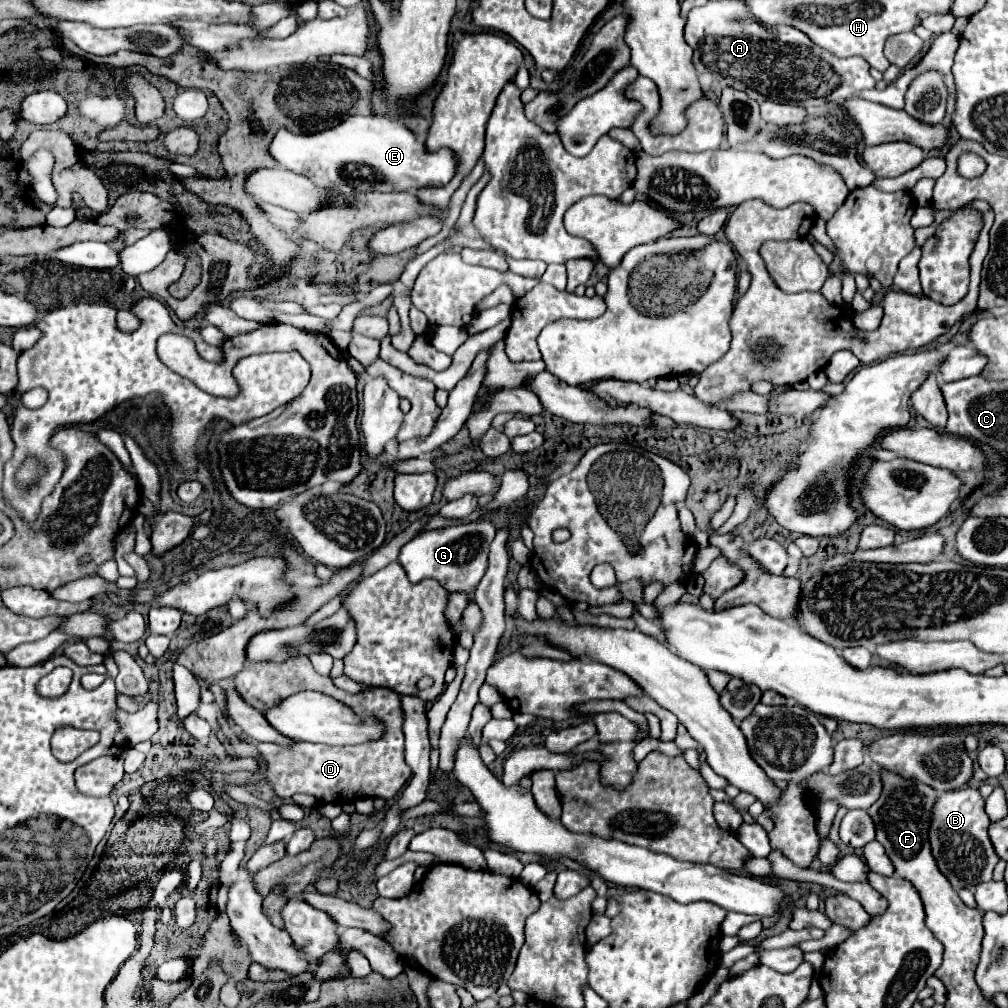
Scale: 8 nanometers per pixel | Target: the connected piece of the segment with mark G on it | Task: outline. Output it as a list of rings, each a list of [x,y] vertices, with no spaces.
[[[488,520],[430,530],[412,538],[408,544],[404,544],[404,548],[400,550],[398,562],[402,564],[410,582],[418,584],[426,578],[434,578],[450,592],[464,592],[472,600],[474,588],[486,572],[488,548],[490,548],[490,542],[494,540],[494,534],[496,530]]]

